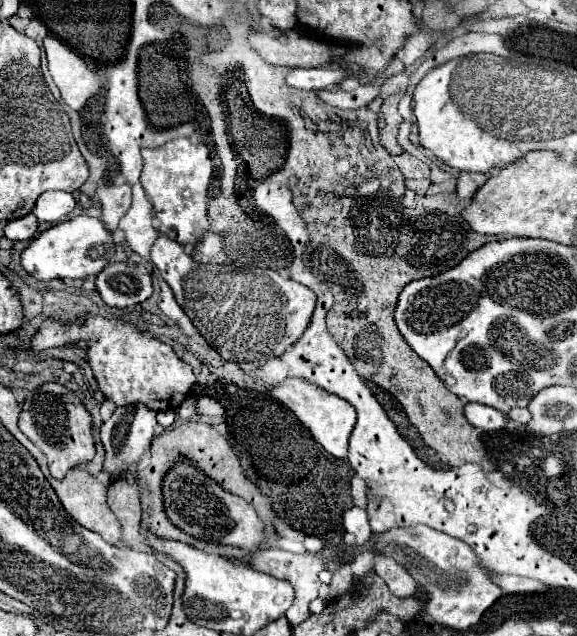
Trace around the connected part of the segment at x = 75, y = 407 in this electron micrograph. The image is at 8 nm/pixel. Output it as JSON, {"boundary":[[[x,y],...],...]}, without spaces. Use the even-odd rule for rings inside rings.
{"boundary":[[[47,382],[27,394],[19,416],[19,430],[43,452],[49,462],[51,476],[57,480],[63,480],[71,468],[89,462],[95,456],[93,418],[79,396],[63,384]]]}

